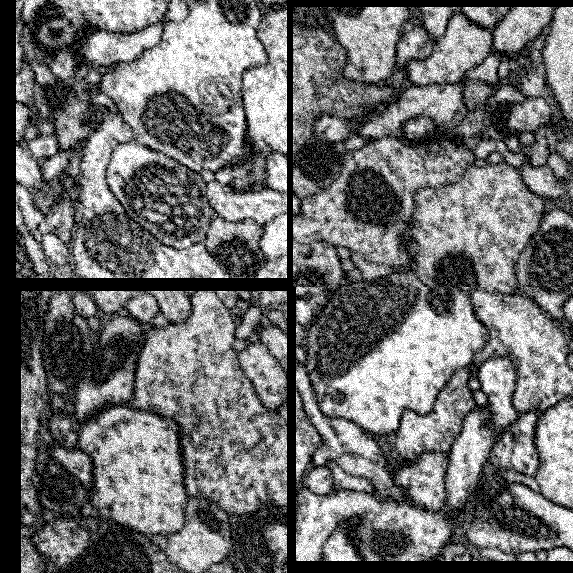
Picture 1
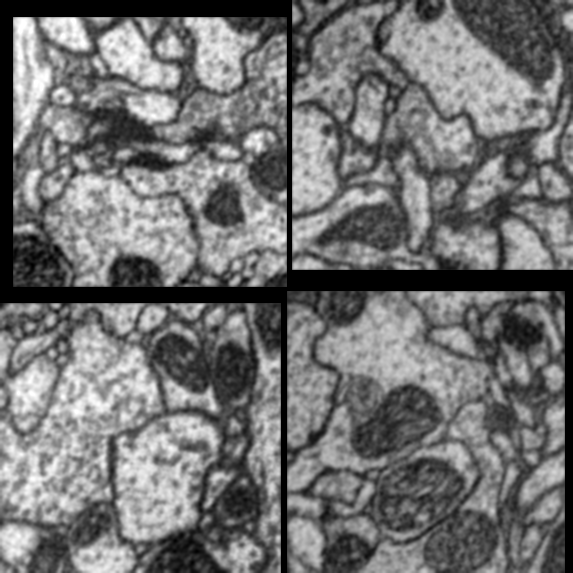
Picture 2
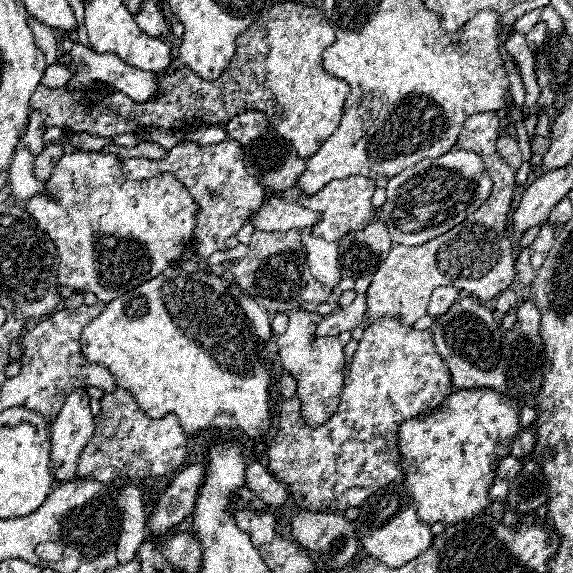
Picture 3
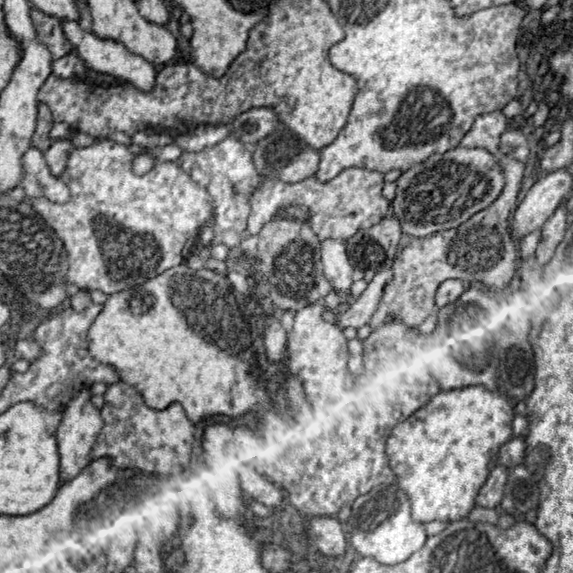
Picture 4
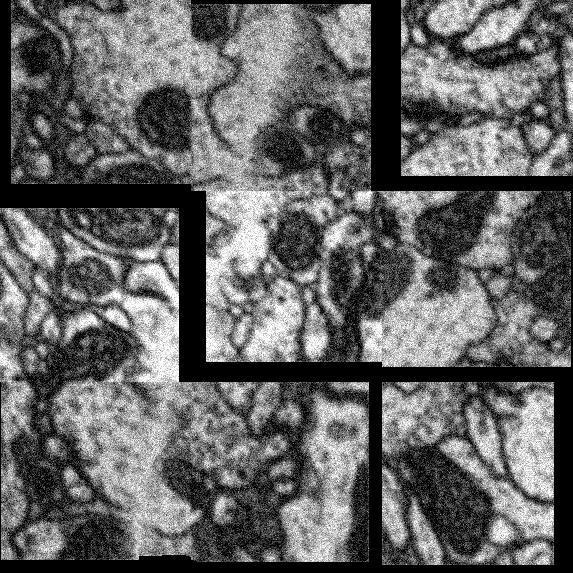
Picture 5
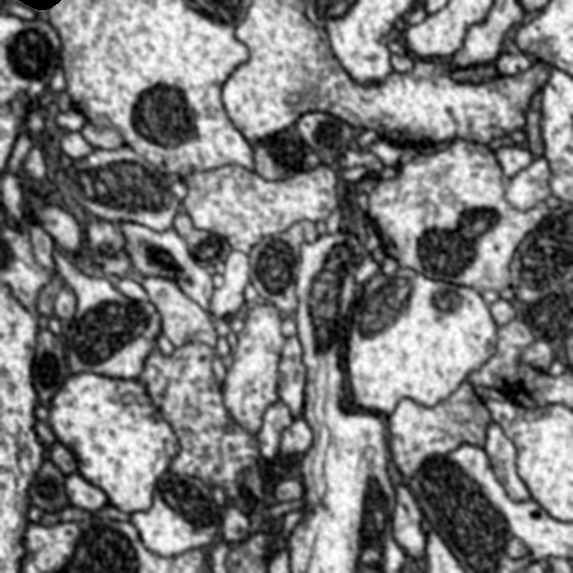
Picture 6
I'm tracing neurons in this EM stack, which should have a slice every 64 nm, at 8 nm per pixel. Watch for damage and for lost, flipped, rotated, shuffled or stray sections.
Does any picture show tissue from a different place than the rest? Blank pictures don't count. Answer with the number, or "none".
none

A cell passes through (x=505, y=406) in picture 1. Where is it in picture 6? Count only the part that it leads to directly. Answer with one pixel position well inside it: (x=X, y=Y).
(x=501, y=450)

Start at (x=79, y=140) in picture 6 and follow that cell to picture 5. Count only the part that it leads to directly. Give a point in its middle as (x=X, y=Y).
(x=79, y=153)

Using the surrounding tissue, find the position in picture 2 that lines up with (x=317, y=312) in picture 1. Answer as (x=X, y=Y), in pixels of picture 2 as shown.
(x=555, y=20)

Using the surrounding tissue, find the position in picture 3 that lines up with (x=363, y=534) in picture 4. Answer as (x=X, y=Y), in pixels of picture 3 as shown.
(x=371, y=530)

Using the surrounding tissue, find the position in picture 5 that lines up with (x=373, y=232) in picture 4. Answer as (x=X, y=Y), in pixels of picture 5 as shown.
(x=222, y=226)

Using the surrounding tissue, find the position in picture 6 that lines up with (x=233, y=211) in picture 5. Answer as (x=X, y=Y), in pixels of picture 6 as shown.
(x=217, y=221)

